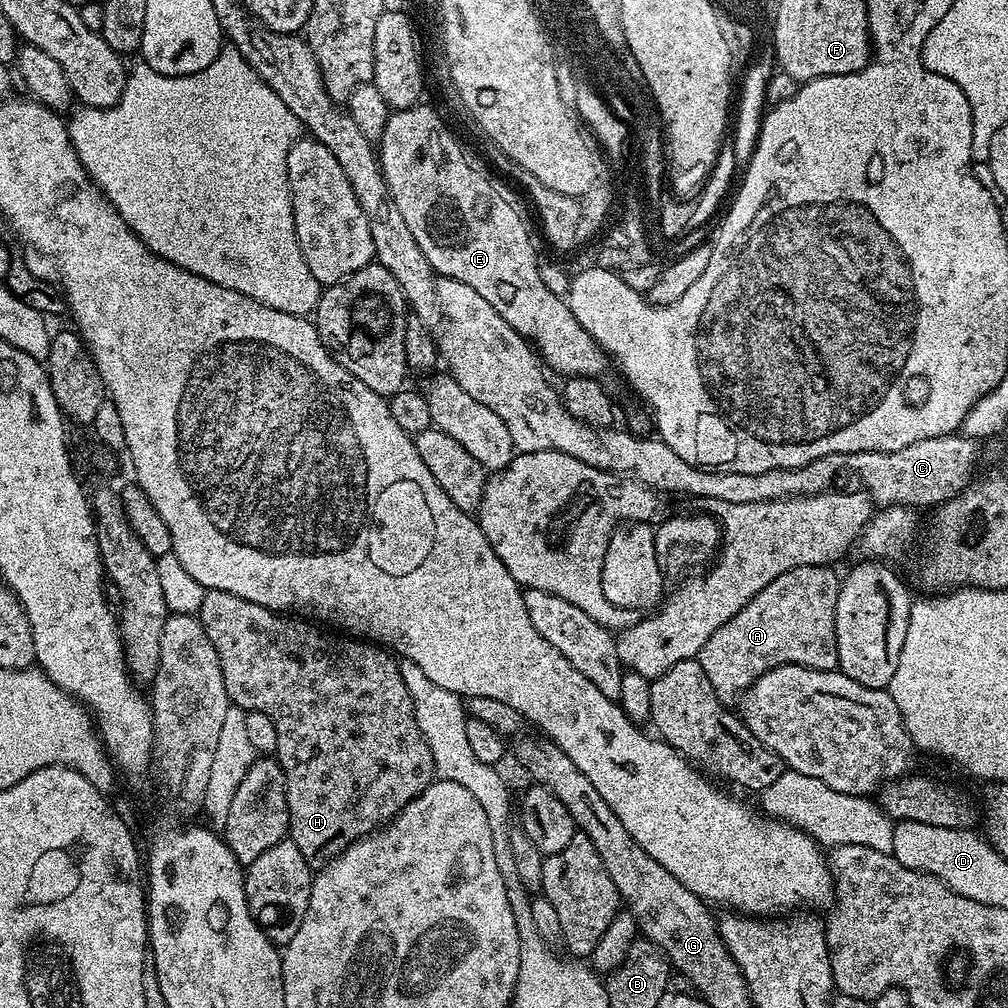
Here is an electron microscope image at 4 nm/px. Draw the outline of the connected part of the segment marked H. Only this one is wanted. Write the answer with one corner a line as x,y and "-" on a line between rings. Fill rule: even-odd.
208,590
204,593
204,601
198,613
206,636
218,650
218,660
222,662
222,674
226,682
226,694
235,707
250,712
267,714
274,722
274,730
278,730
278,746
274,759
282,766
286,786
286,802
288,803
288,836
302,850
302,858
314,870
328,864
335,856
341,856
355,840
361,840
376,829
384,827
394,819
436,776
434,758
430,754
430,746
426,746
426,738
422,738
422,730
418,730
418,722
414,718
414,706
410,698
410,690
406,690
406,682
402,682
402,670
397,657
391,651
353,638
348,634
337,634
325,630
304,618
292,614
273,612
266,606
258,606
258,602
246,602
246,598
238,598
234,594
226,594
222,590

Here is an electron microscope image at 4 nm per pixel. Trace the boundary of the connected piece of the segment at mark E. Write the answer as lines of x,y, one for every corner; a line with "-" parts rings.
427,102
412,108
402,108
389,115
386,126
378,141
380,173
390,186
390,198
402,213
406,226
410,226
426,262
430,262
437,277
454,278
466,282
518,330
529,344
533,345
541,361
549,369
561,372
561,377
593,376
603,377
610,365
610,357
604,347
574,318
571,303
564,296
556,296
550,286
546,286
544,272
536,261
536,248
532,236
520,217
520,212
464,157
460,149
461,141
446,131
444,117

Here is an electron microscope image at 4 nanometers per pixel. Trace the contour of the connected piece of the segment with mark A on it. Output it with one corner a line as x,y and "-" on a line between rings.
798,566
778,574
770,586
758,590
730,622
718,626
699,654
708,684
723,704
735,705
758,678
783,664
797,664
823,672
838,665
836,607
841,577
835,567

